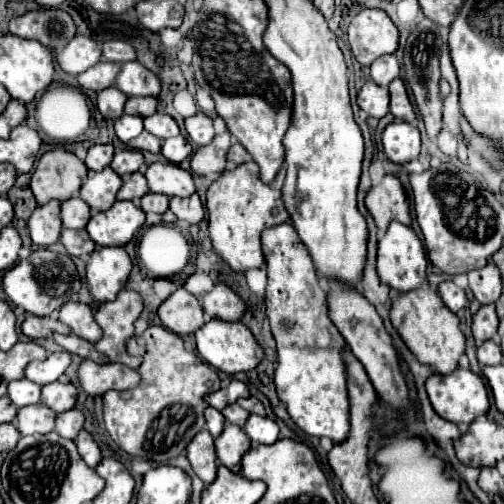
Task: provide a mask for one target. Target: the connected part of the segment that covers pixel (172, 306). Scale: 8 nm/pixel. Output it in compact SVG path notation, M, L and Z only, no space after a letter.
M182 287L176 289L158 307L158 317L162 325L176 335L194 333L204 325L204 311L200 307L200 301L188 291L184 291Z

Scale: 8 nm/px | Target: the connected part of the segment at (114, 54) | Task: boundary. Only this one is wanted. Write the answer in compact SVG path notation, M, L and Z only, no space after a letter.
M114 39L114 41L106 41L104 43L102 57L106 61L112 61L112 63L126 63L126 61L134 61L136 59L136 51L126 41Z

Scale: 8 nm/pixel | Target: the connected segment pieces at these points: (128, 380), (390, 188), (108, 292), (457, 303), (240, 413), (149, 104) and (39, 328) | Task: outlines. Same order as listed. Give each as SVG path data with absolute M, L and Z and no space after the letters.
M82 361L78 367L78 379L82 389L90 397L104 395L110 389L132 389L140 383L136 369L130 369L120 363L98 365L94 361Z
M384 175L378 185L372 185L368 189L366 207L380 231L384 231L390 221L410 225L410 205L402 183L394 175Z
M96 247L86 261L86 281L94 301L112 301L124 287L132 261L124 247Z
M442 281L438 285L438 293L440 293L442 301L446 303L446 307L450 311L454 311L454 313L460 311L460 309L464 309L466 303L468 303L468 297L466 297L464 289L460 289L458 285L454 285L452 281Z
M230 405L230 407L226 407L224 411L222 411L222 415L226 417L226 421L228 423L232 423L232 425L238 425L238 427L244 427L244 423L246 423L246 419L248 419L248 411L246 409L242 409L240 405Z
M130 97L130 99L126 101L124 113L148 117L148 115L156 113L156 97Z
M26 317L26 321L22 323L22 333L28 337L28 339L40 339L40 337L48 337L50 335L50 329L46 327L46 319L42 317Z

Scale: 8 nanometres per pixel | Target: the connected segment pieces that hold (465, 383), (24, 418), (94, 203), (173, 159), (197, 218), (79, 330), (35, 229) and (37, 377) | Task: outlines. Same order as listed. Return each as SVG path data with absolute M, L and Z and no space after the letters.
M456 367L448 375L432 373L426 381L426 391L428 391L428 397L430 397L434 411L438 411L440 417L444 417L446 421L452 421L452 423L472 423L472 419L486 413L490 407L484 381L476 373L472 373L470 369Z
M36 403L30 407L18 409L16 427L20 435L46 435L54 429L54 419L56 419L54 411L50 411L42 403Z
M104 167L104 171L88 171L88 179L80 189L80 197L90 205L92 211L106 211L116 201L120 187L122 179L110 167Z
M182 135L162 141L162 155L164 155L170 163L176 163L176 165L178 165L178 163L184 161L190 153L192 153L192 145L190 145Z
M196 193L190 195L190 197L172 197L170 199L170 211L178 219L188 221L190 225L200 223L202 217L204 217L204 207L202 207L202 201Z
M64 303L58 311L58 321L68 325L74 335L90 343L96 343L102 337L102 331L94 321L92 309L84 303Z
M48 201L46 205L38 205L28 219L28 231L30 231L32 241L40 247L56 243L62 231L60 203Z
M66 351L52 353L44 361L30 361L26 367L26 379L38 385L48 385L58 381L64 375L68 365L70 365L70 353Z

